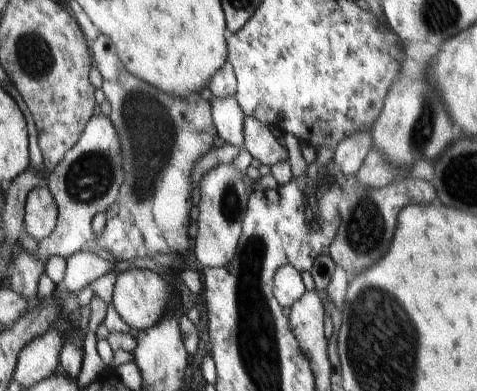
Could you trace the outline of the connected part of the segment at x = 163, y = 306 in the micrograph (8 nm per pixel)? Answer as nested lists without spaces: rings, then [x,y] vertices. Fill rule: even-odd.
[[[130,269],[117,274],[112,294],[113,308],[117,314],[135,330],[147,330],[167,314],[171,300],[179,297],[176,289],[169,288],[167,280],[149,269]]]

